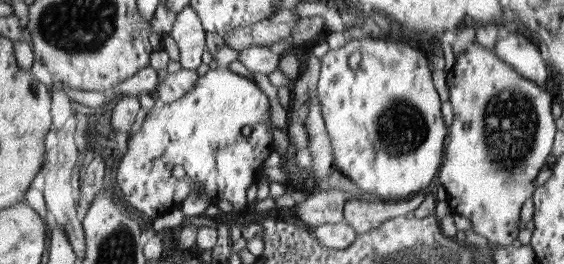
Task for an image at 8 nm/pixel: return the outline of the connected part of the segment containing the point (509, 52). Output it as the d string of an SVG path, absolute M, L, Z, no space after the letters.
M522 32L509 34L496 42L496 55L511 65L524 79L541 85L545 83L548 71L538 47Z

